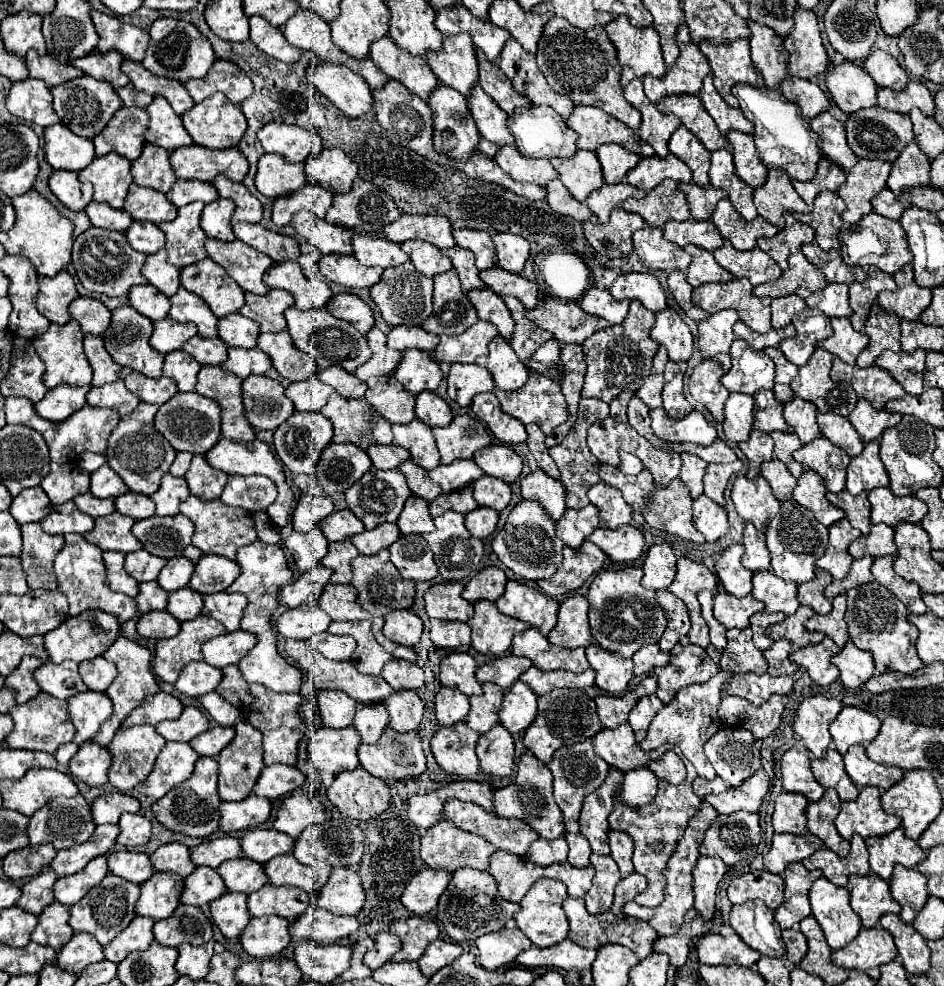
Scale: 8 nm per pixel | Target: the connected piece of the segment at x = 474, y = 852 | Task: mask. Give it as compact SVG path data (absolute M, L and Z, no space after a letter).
M441 820L439 824L435 824L433 828L429 828L425 832L425 836L421 838L421 858L429 868L443 868L449 872L455 872L459 868L475 868L475 870L487 870L489 868L489 858L497 848L487 842L485 838L471 834L467 830L457 828L451 820Z

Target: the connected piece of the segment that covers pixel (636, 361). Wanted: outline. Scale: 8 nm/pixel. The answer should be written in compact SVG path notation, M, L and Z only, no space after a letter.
M631 300L629 314L621 324L603 328L583 342L583 352L587 362L585 384L581 390L583 398L599 398L603 402L611 402L621 392L627 390L637 392L641 388L641 384L647 380L651 372L651 360L659 348L659 344L649 336L653 324L655 324L655 314L643 308L639 300Z

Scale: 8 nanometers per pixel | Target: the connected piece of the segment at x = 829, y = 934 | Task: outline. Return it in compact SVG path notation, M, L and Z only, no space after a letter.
M819 878L809 888L813 916L825 932L831 950L845 948L861 930L861 918L849 906L849 890Z

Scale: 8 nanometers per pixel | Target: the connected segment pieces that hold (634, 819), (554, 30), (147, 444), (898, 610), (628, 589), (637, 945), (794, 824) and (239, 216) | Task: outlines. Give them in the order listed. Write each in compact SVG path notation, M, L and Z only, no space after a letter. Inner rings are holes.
M687 762L687 778L679 786L659 782L655 800L643 808L623 808L623 804L619 800L613 800L615 808L609 814L609 826L613 830L623 830L623 832L631 834L631 838L635 840L635 852L633 852L635 872L645 876L649 882L649 888L635 898L637 904L655 906L663 900L663 874L661 872L667 864L667 856L671 856L671 852L675 850L675 844L677 844L679 836L683 834L687 820L691 816L695 816L697 808L701 806L701 798L691 790L691 782L695 780L695 776L697 776L697 772L695 772L693 764Z
M555 16L543 26L543 34L537 44L537 64L551 88L559 94L567 94L573 104L589 104L615 116L629 128L637 130L641 114L625 100L623 86L619 84L619 64L615 60L615 46L607 40L603 26L581 30L567 20Z
M141 402L131 414L121 416L117 428L111 432L109 442L107 442L107 464L119 474L119 478L127 484L127 488L131 492L139 492L139 494L155 494L159 490L159 482L161 476L165 472L169 472L169 466L175 460L175 448L155 430L153 418L157 414L159 406L155 404L147 404Z
M877 582L861 584L859 588L847 590L847 612L845 622L849 626L849 636L859 650L869 650L875 658L875 668L879 672L903 672L911 674L923 666L917 656L917 628L907 622L907 608L897 600L887 588Z
M621 566L615 570L601 570L589 586L589 622L591 634L599 646L631 658L639 648L657 644L667 628L663 610L655 600L655 590L641 586L639 566Z
M567 898L563 902L563 910L567 914L567 920L569 920L569 938L583 946L583 948L601 948L603 944L621 944L621 946L627 946L635 952L635 956L639 960L647 958L651 954L651 946L653 946L653 940L657 938L657 932L643 920L637 920L637 918L629 918L629 916L617 916L613 912L605 912L605 914L599 914L599 916L593 916L587 912L585 904L581 898Z
M781 792L775 798L775 812L773 812L773 830L775 832L789 832L789 834L805 834L807 818L805 808L809 800L803 794Z
M215 176L213 186L217 188L221 198L231 198L237 208L233 214L233 224L237 222L259 222L263 216L263 204L259 202L257 196L253 196L245 184L241 182L233 182L225 176Z

